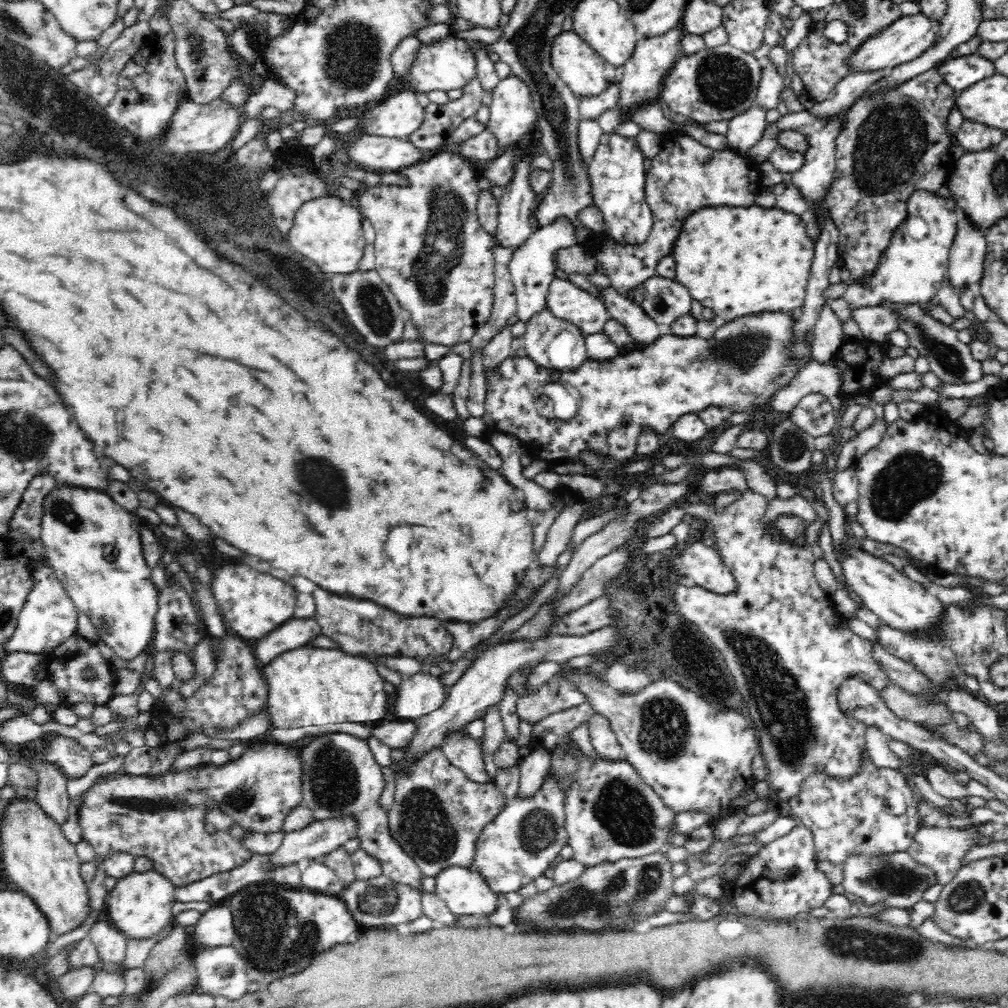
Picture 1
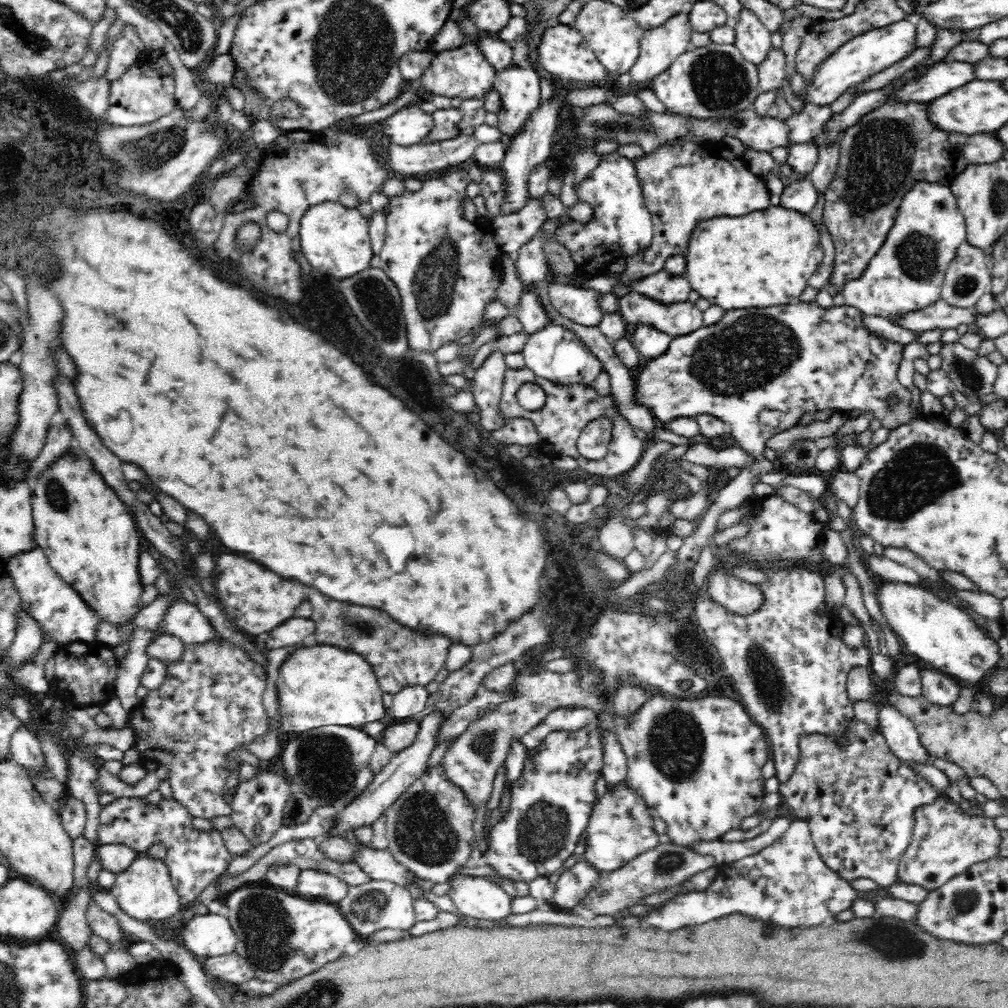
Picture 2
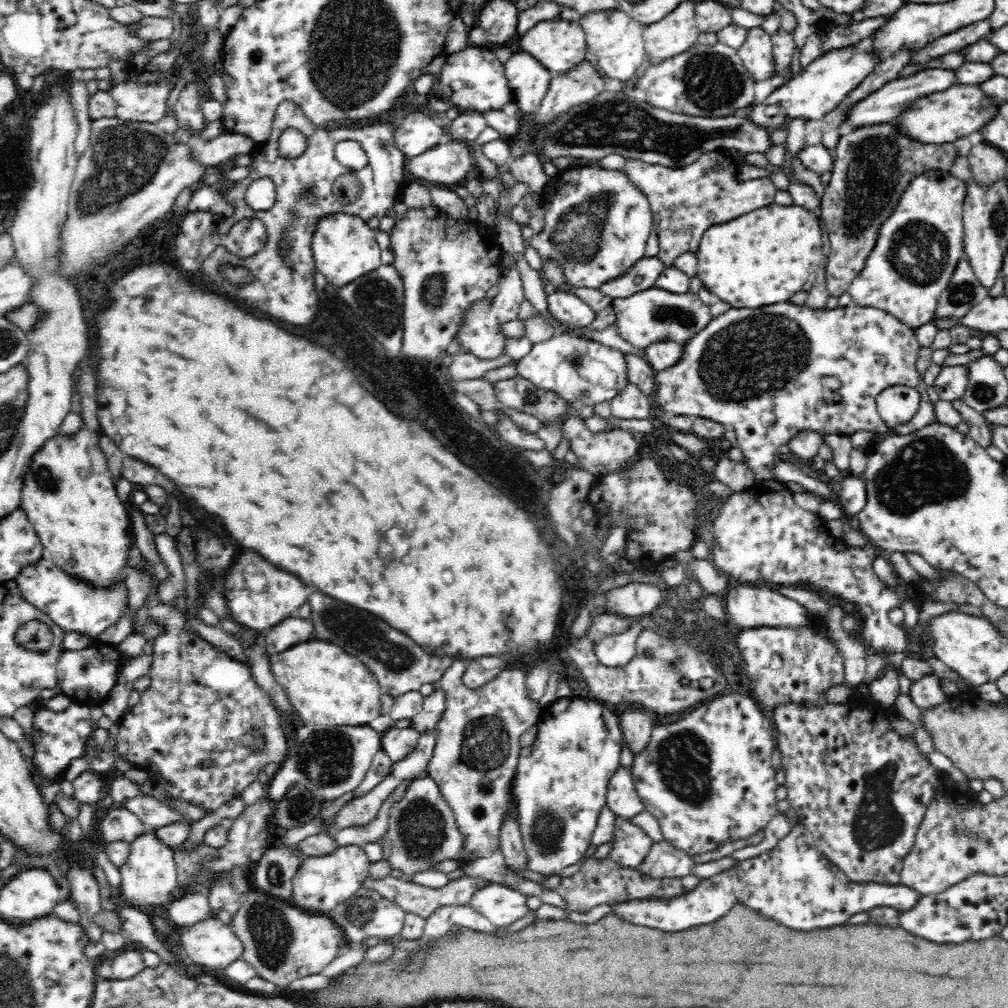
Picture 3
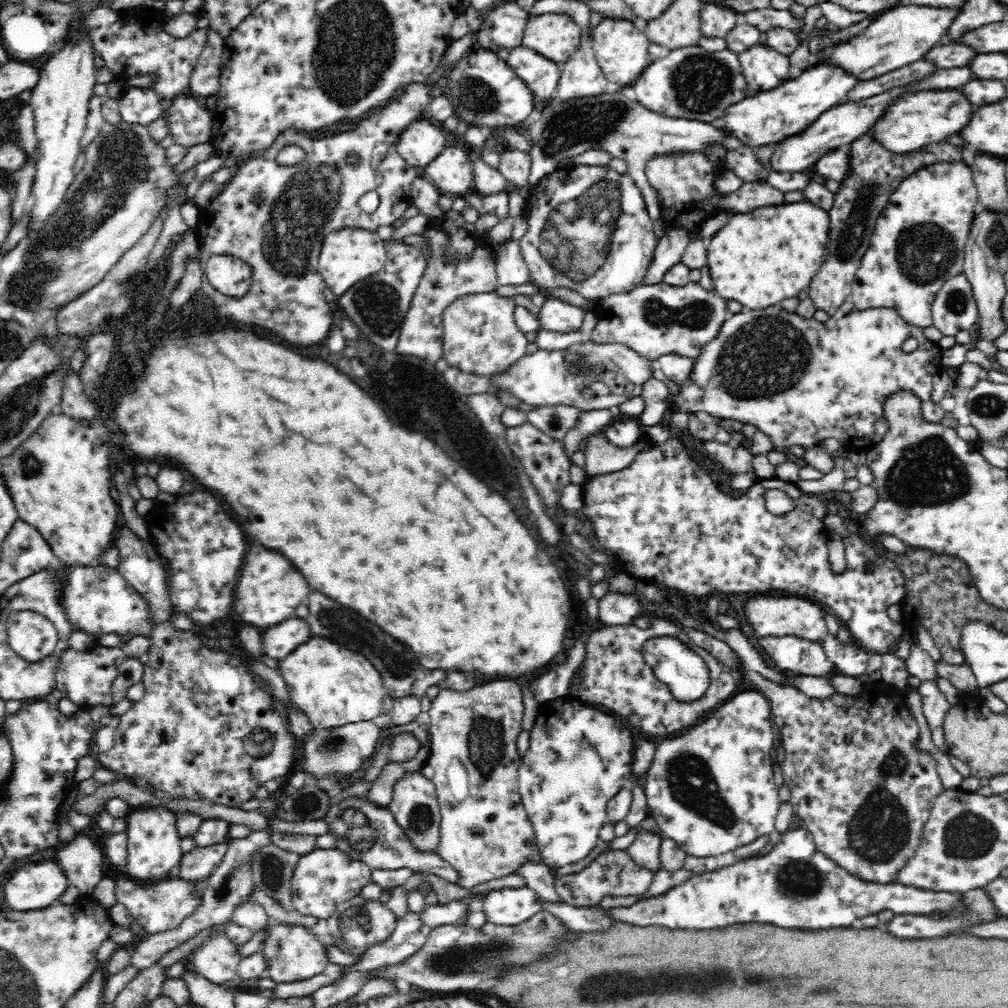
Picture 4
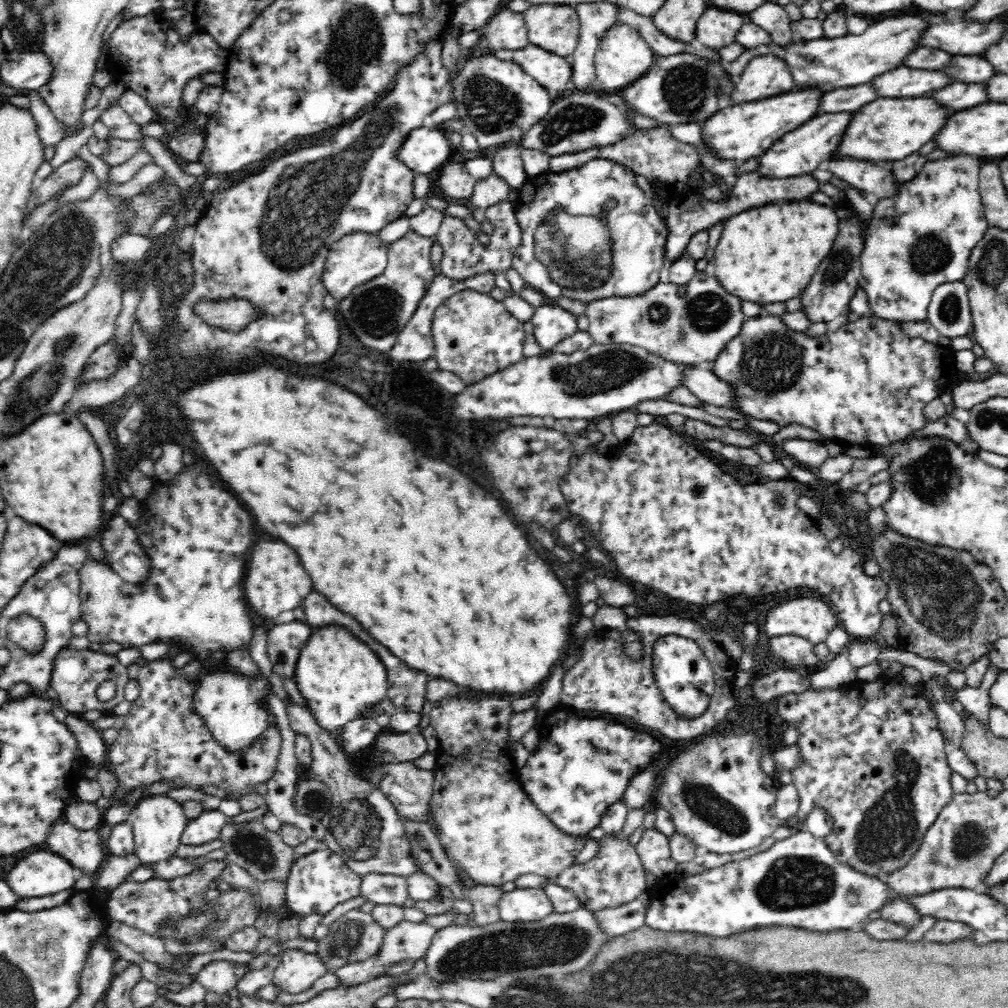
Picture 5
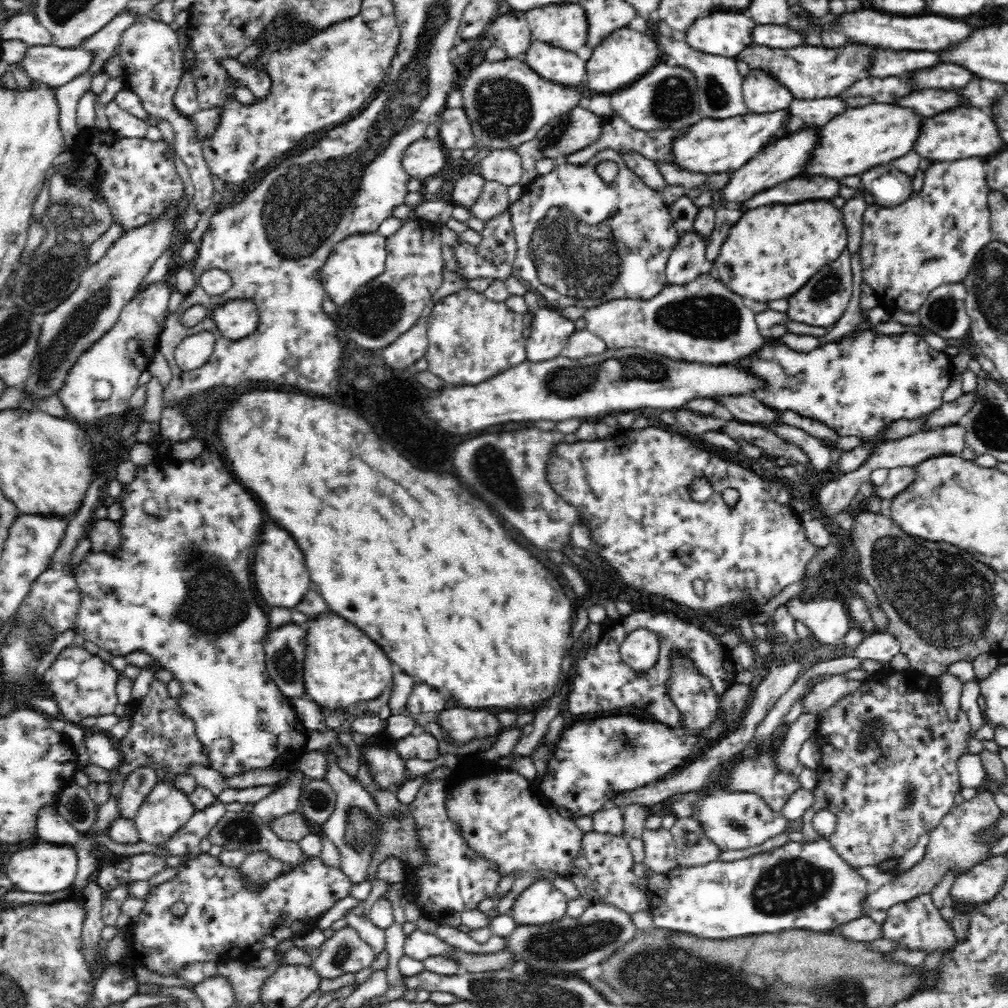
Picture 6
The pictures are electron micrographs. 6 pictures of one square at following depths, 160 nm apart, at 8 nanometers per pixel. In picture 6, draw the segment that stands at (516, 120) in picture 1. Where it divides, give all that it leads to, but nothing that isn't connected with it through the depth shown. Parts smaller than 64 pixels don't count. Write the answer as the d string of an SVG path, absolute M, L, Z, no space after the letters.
M535 40L521 59L532 73L568 88L576 88L582 82L587 68L587 62L582 61L575 52L567 52Z

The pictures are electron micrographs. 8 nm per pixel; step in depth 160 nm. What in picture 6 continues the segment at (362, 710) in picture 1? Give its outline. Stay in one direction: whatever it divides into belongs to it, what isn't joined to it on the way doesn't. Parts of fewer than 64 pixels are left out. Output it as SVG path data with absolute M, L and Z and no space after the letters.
M322 616L312 622L308 630L308 650L304 658L304 694L322 710L345 711L348 706L361 700L376 700L392 682L390 660L354 624L346 622L340 616Z

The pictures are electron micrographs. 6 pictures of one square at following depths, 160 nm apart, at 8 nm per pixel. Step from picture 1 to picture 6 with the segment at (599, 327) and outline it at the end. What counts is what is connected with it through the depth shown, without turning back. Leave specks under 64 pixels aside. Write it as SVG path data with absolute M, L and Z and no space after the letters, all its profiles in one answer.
M542 306L533 312L531 334L527 339L529 361L543 361L561 355L561 350L576 328L558 309Z

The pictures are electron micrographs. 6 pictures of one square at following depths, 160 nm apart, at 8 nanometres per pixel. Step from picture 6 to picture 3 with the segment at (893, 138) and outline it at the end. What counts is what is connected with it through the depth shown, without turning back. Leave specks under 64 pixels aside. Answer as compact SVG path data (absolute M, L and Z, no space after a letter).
M956 84L944 92L935 92L917 101L896 121L902 131L910 133L916 140L939 145L952 144L958 138L970 137L974 132L981 133L982 128L999 115L1001 106L1003 101L990 97L980 85Z

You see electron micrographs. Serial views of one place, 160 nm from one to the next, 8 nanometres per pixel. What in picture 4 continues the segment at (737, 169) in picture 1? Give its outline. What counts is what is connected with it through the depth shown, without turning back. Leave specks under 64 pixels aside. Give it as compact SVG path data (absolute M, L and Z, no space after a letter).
M670 154L670 156L656 156L645 163L646 182L649 189L656 190L660 195L660 204L664 214L664 232L685 230L690 241L700 238L699 227L710 216L722 214L736 215L752 212L760 206L780 205L784 203L784 193L767 183L747 182L734 192L718 192L714 182L718 172L724 172L724 163L714 163L705 154Z

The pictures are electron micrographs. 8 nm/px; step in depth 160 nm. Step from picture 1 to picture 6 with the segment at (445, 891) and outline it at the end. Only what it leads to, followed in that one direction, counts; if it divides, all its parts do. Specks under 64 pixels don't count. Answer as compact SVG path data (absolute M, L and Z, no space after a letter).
M536 880L514 898L511 916L516 924L546 924L566 915L567 900L566 895L549 881Z

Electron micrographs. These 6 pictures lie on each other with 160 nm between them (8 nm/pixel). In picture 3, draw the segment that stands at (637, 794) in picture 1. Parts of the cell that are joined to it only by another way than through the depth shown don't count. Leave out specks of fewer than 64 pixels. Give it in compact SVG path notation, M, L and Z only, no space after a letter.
M616 816L607 858L622 868L637 868L653 843L650 836L630 818Z

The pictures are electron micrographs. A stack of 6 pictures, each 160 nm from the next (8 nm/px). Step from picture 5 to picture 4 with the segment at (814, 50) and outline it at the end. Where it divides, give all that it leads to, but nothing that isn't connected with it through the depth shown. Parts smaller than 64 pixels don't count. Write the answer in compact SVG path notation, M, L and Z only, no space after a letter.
M902 1L895 6L896 8L892 5L891 8L880 12L876 22L872 22L850 43L826 50L821 56L812 59L812 64L836 64L849 74L855 74L862 82L883 76L886 72L925 58L928 52L941 44L946 32L962 14L963 7L932 8L915 4L904 6Z

